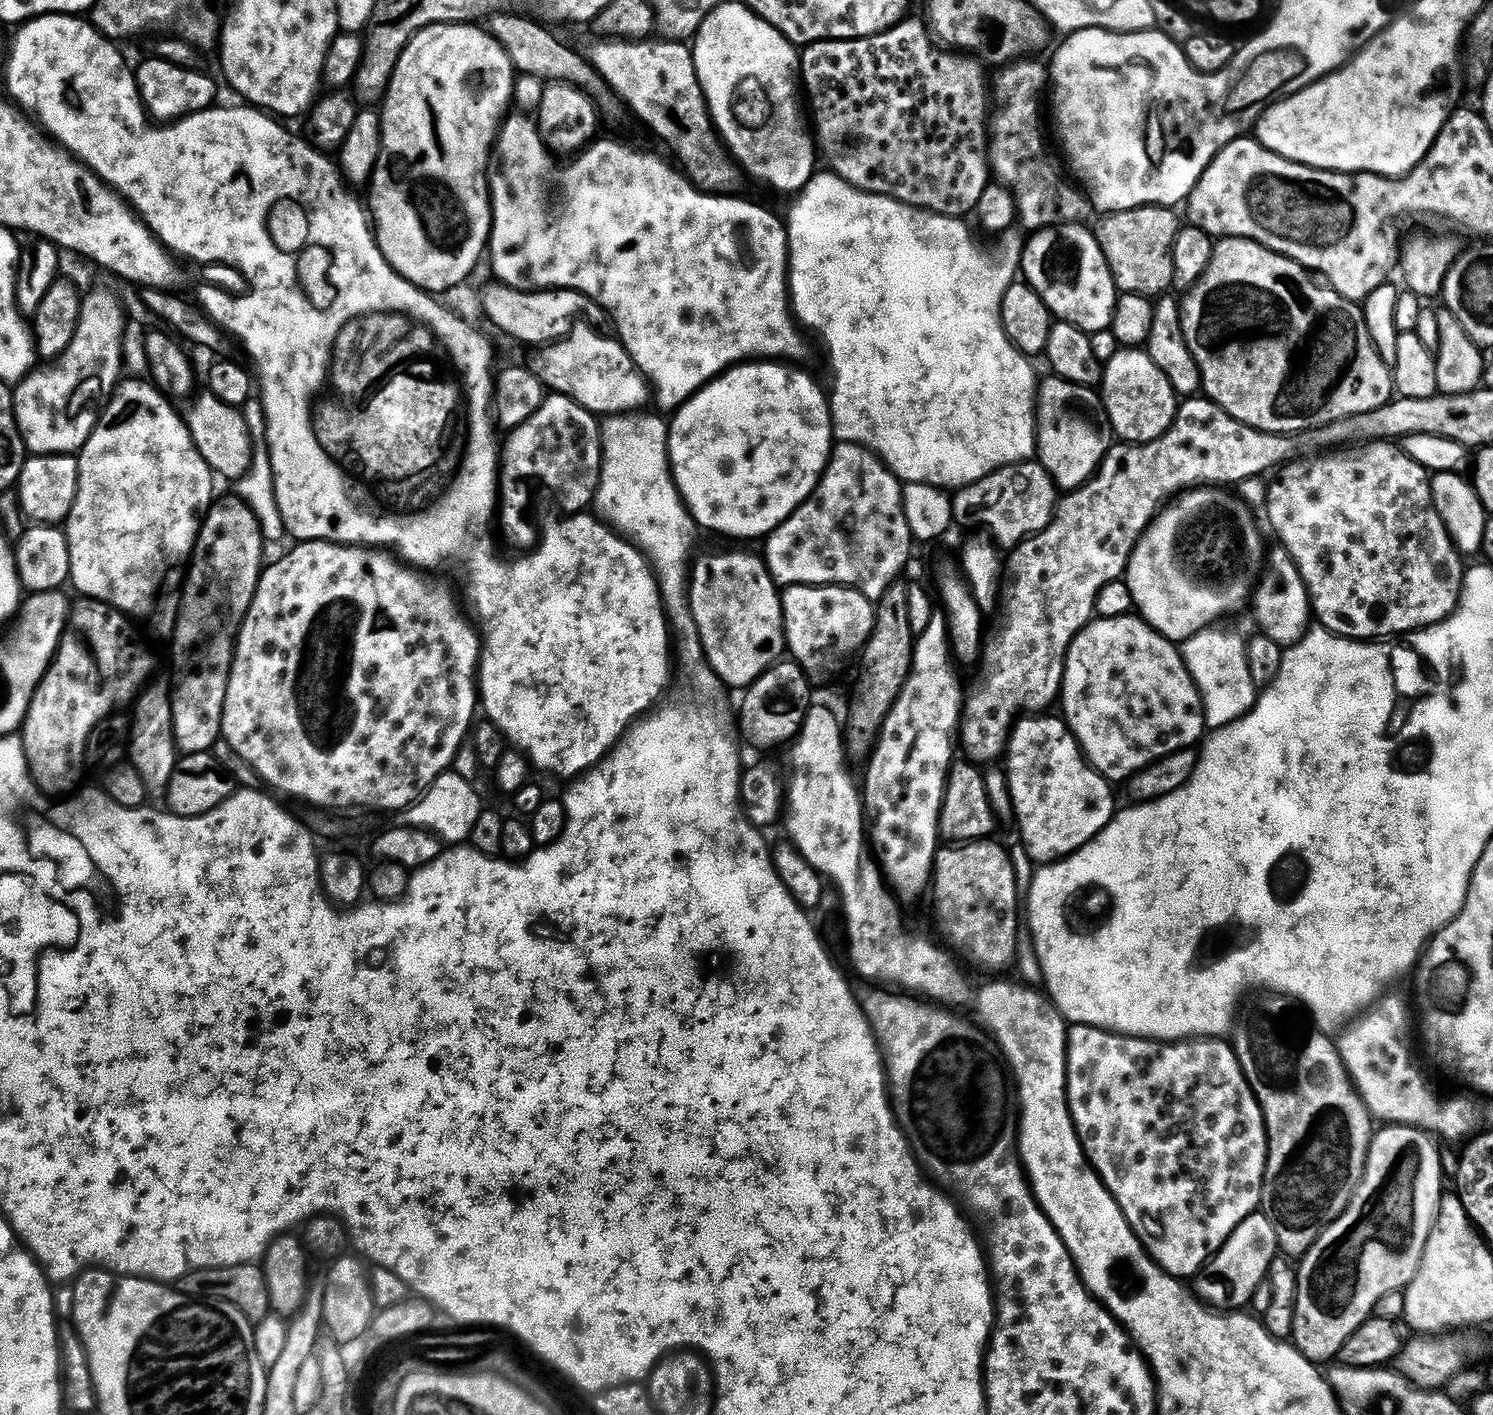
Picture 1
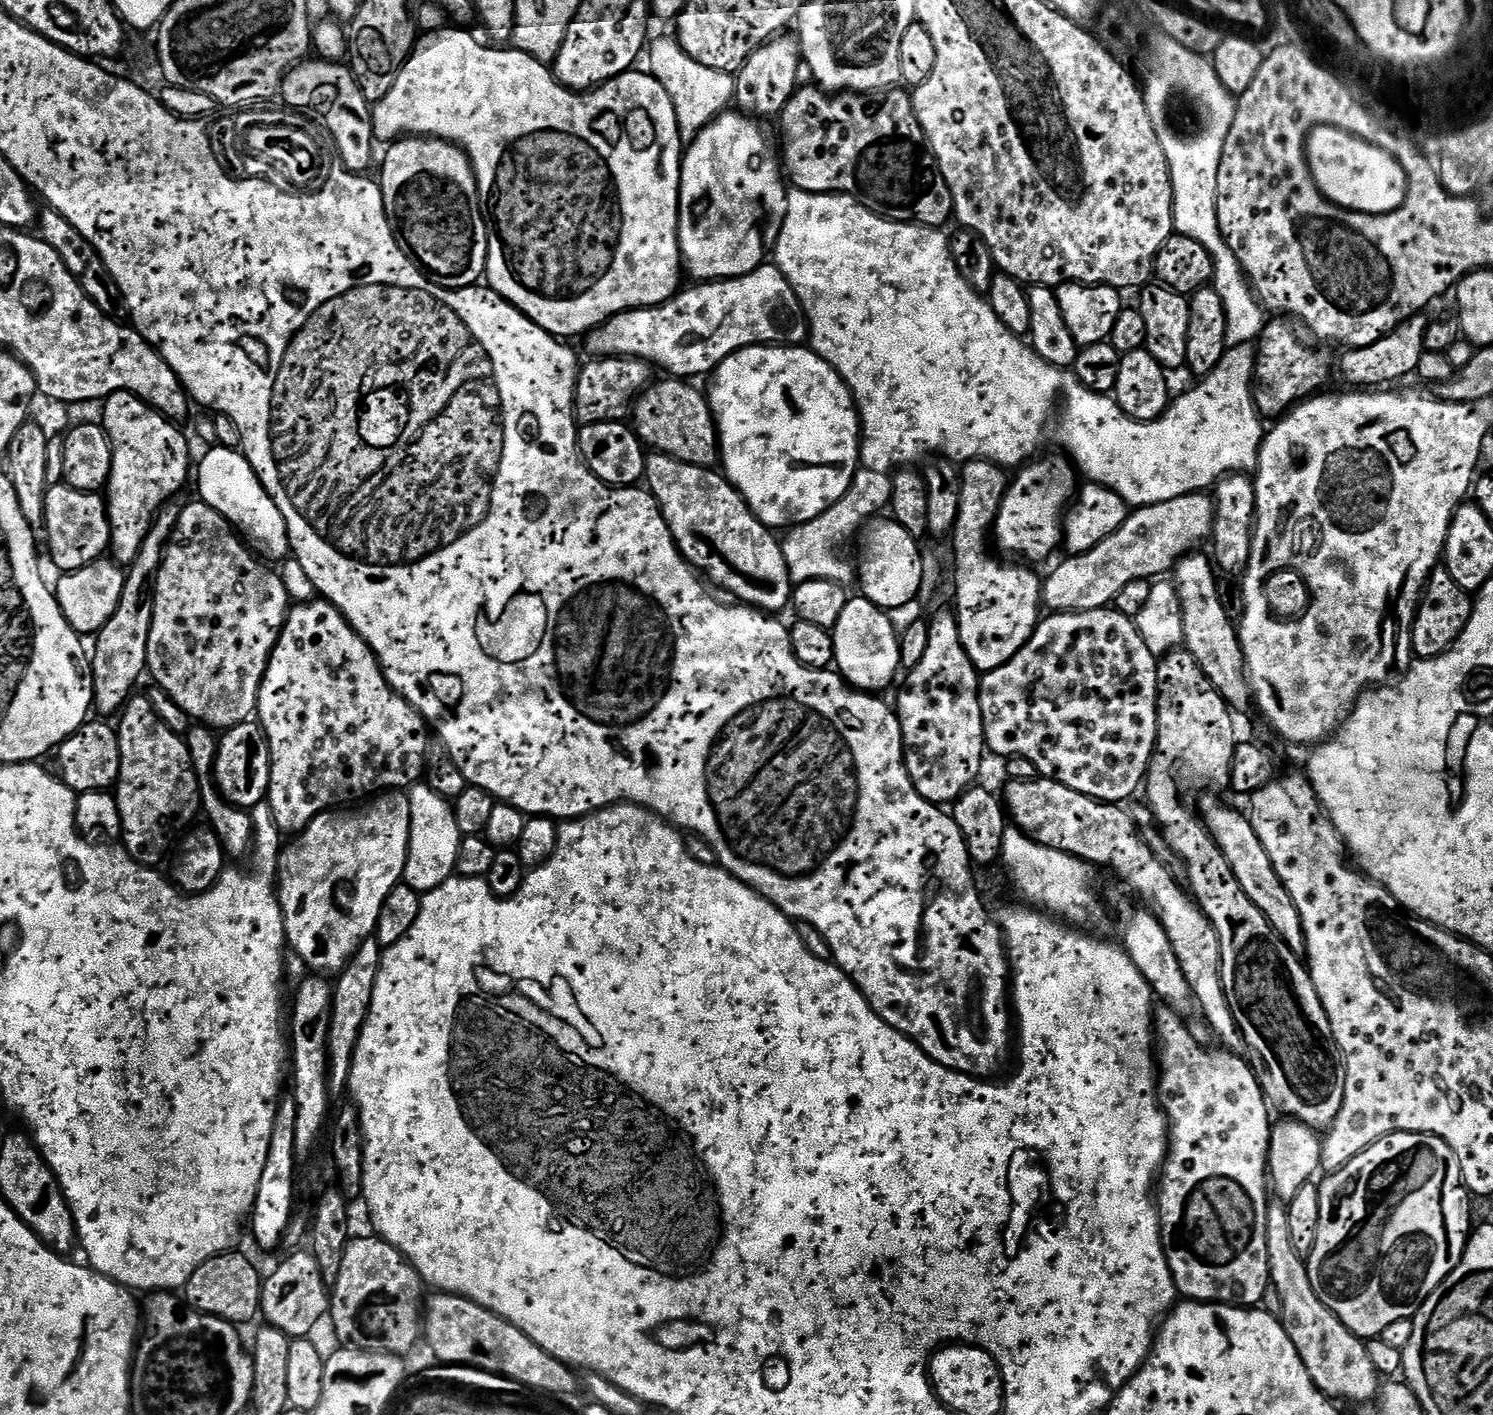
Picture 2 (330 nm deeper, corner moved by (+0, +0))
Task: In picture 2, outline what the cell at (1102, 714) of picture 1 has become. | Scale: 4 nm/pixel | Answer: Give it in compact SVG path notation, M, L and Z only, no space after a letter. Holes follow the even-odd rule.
M1204 794L1198 804L1198 815L1207 826L1209 834L1214 838L1214 842L1226 854L1226 862L1230 862L1230 868L1234 870L1234 878L1238 878L1238 886L1246 890L1246 898L1254 902L1254 906L1271 910L1271 908L1294 909L1294 898L1282 886L1278 874L1274 870L1274 862L1270 862L1270 854L1266 854L1266 846L1254 834L1254 826L1247 815L1235 812L1228 804L1219 804L1215 800L1215 795Z

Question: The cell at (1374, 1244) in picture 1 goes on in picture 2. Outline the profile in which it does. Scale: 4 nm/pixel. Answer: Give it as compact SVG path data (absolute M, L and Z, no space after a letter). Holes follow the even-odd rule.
M1395 1132L1362 1150L1346 1166L1342 1166L1336 1172L1329 1172L1319 1181L1320 1201L1322 1202L1322 1218L1318 1218L1318 1238L1314 1242L1314 1250L1306 1258L1308 1261L1308 1273L1310 1274L1310 1286L1314 1286L1314 1294L1334 1310L1334 1314L1344 1323L1353 1334L1367 1342L1377 1339L1386 1326L1393 1322L1411 1320L1417 1310L1434 1294L1437 1286L1444 1281L1458 1266L1462 1254L1468 1245L1468 1237L1474 1227L1472 1221L1472 1204L1468 1187L1464 1184L1462 1170L1458 1166L1458 1158L1454 1158L1454 1150L1446 1146L1446 1142L1437 1136L1422 1134L1421 1132Z

